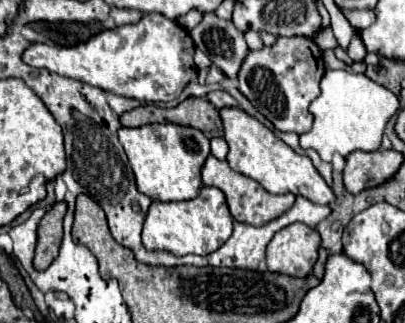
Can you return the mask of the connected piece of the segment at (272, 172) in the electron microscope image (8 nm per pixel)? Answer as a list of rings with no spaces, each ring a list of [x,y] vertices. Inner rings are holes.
[[[219,109],[219,113],[223,119],[223,127],[225,127],[225,139],[229,143],[227,163],[237,173],[255,179],[269,193],[293,193],[293,195],[301,195],[319,205],[335,203],[333,189],[317,173],[317,169],[313,167],[313,163],[307,155],[297,155],[269,127],[259,123],[255,117],[247,115],[243,109]],[[241,155],[245,155],[245,167],[239,167]]]

